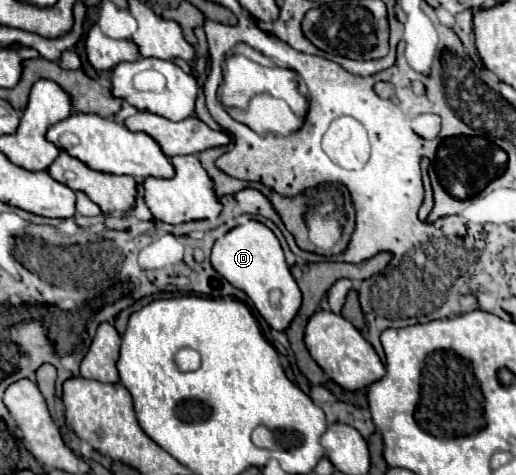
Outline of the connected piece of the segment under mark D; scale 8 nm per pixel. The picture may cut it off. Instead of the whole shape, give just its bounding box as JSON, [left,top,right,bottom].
[211,221,301,331]

